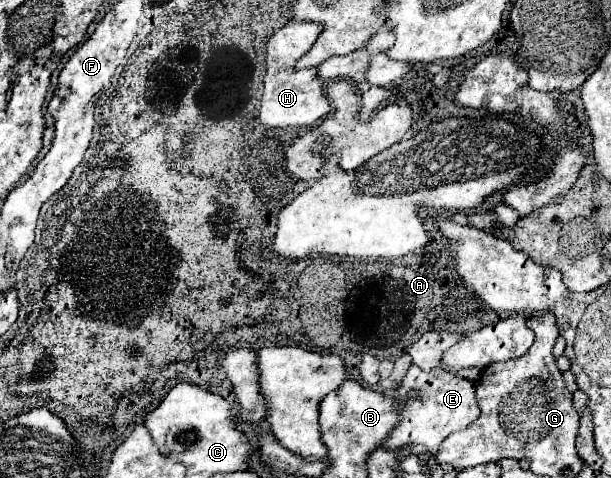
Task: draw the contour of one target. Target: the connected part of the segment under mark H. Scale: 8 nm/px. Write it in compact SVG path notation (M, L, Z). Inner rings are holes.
M289 21L267 41L267 73L265 73L265 89L261 97L259 119L273 125L291 123L291 125L311 125L319 121L317 107L323 109L325 115L331 115L331 103L325 97L325 83L319 79L317 69L297 71L295 63L317 41L317 35L323 31L321 23L313 21Z

